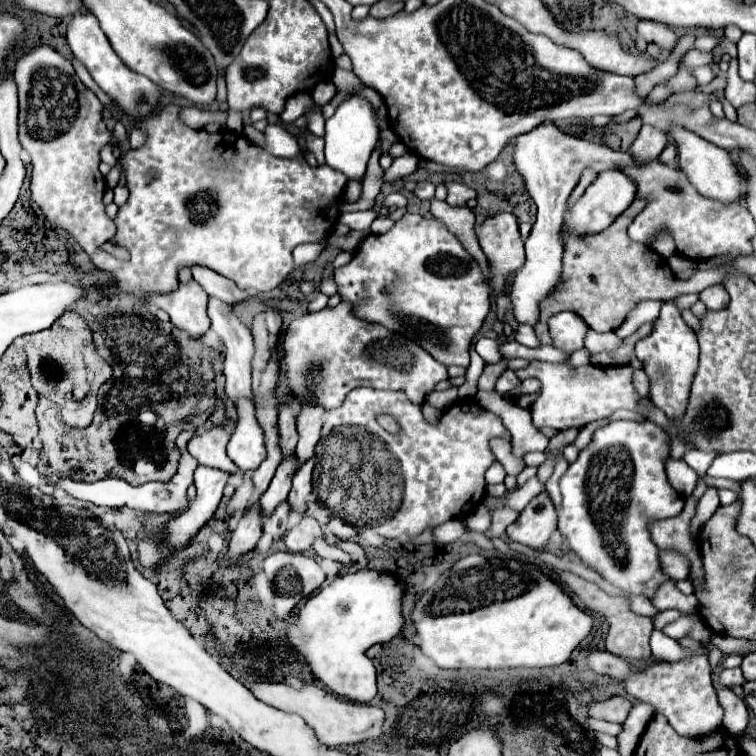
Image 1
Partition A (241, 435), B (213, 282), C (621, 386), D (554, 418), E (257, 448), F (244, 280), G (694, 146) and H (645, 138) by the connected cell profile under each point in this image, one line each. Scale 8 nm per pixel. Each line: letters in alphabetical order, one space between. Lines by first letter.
A E
B
C D
F
G
H

